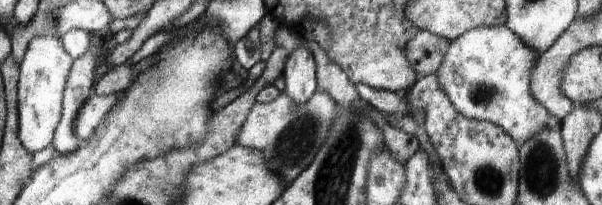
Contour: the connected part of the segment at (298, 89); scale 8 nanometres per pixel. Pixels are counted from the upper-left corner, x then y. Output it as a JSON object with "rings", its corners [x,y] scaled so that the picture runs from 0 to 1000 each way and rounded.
{"rings":[[[510,224],[495,229],[472,312],[473,449],[493,507],[508,502],[527,449],[525,298]]]}

